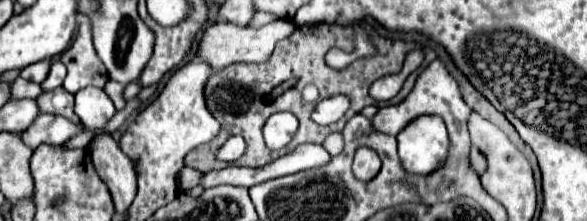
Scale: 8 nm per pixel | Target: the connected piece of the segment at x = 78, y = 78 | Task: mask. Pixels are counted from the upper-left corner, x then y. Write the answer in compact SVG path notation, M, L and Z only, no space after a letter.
M83 21L79 25L77 37L71 43L71 47L63 51L61 61L67 67L67 77L63 81L63 87L72 94L76 94L87 85L105 87L105 83L109 81L109 75L95 53L89 21Z

